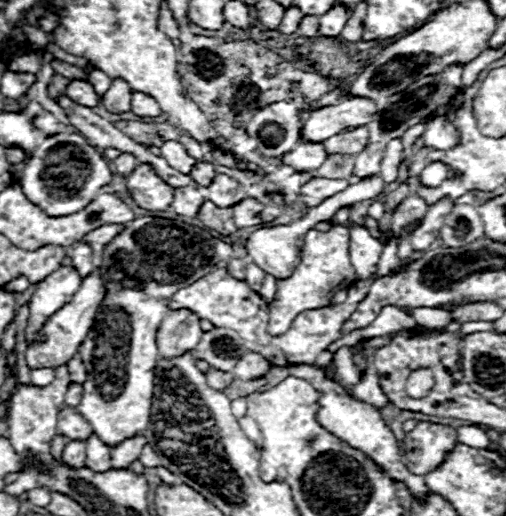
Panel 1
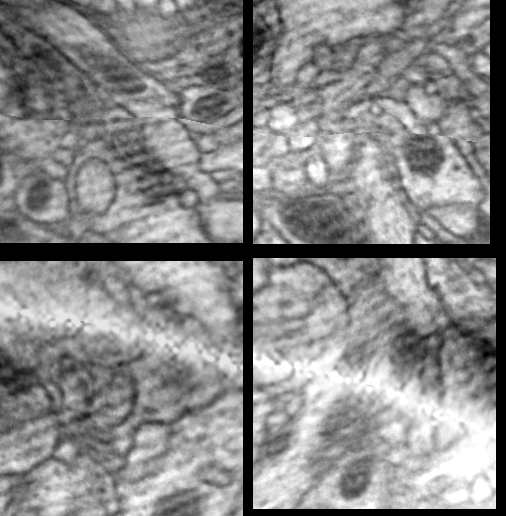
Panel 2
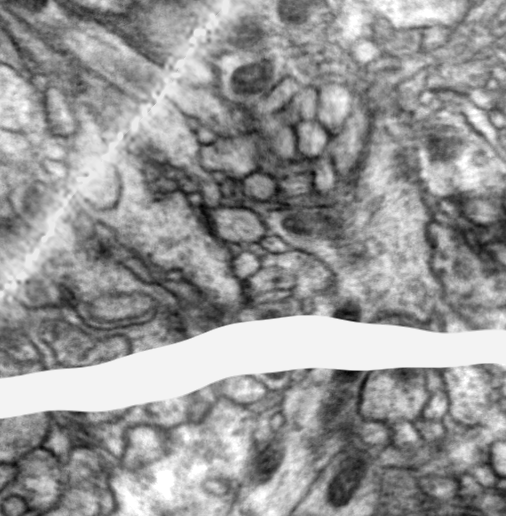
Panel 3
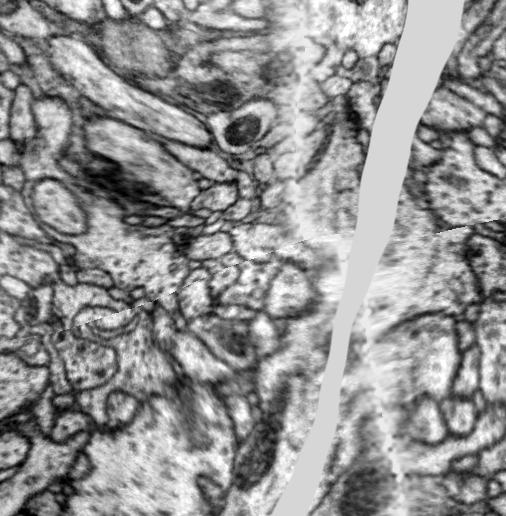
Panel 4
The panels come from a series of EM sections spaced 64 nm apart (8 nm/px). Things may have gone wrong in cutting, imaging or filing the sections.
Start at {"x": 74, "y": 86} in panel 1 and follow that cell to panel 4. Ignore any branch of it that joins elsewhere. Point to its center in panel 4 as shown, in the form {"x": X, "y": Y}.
{"x": 388, "y": 53}

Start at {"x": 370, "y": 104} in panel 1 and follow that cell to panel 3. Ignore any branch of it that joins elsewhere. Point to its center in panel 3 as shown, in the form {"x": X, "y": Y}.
{"x": 206, "y": 106}

